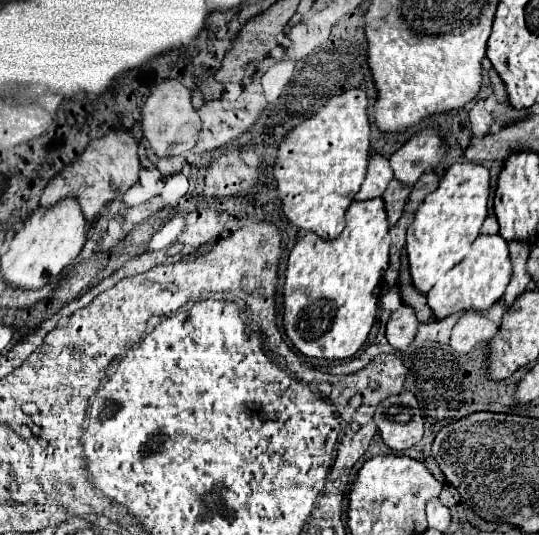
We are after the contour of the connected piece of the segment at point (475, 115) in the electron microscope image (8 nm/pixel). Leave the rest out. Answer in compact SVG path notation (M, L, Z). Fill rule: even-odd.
M483 100L475 102L475 106L469 112L469 120L471 120L471 138L481 138L489 132L489 126L493 122L491 114L485 110Z

